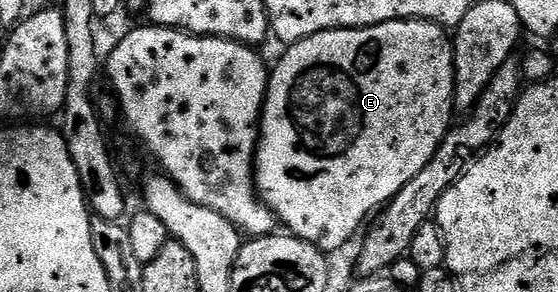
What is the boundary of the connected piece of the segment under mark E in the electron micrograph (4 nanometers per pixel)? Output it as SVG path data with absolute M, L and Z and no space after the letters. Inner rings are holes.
M404 18L398 22L384 22L352 30L324 30L292 43L286 50L289 51L278 60L277 67L272 67L269 89L265 92L265 106L261 110L255 159L255 190L265 209L270 210L278 223L294 238L302 238L326 252L341 250L352 240L353 233L360 228L361 221L369 213L372 215L384 208L397 195L399 188L403 188L403 184L415 180L415 176L427 168L431 156L435 156L439 144L451 128L455 115L453 44L446 27L438 26L436 22L421 22L418 18Z

